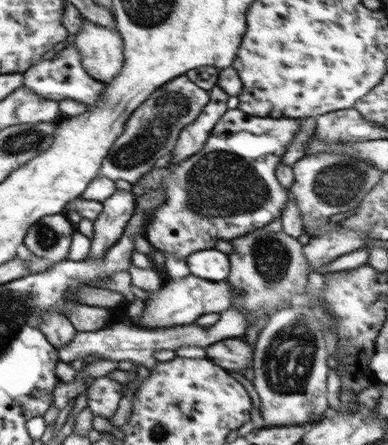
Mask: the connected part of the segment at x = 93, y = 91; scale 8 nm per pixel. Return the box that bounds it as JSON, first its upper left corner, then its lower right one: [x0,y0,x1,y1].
[22,43,104,106]

